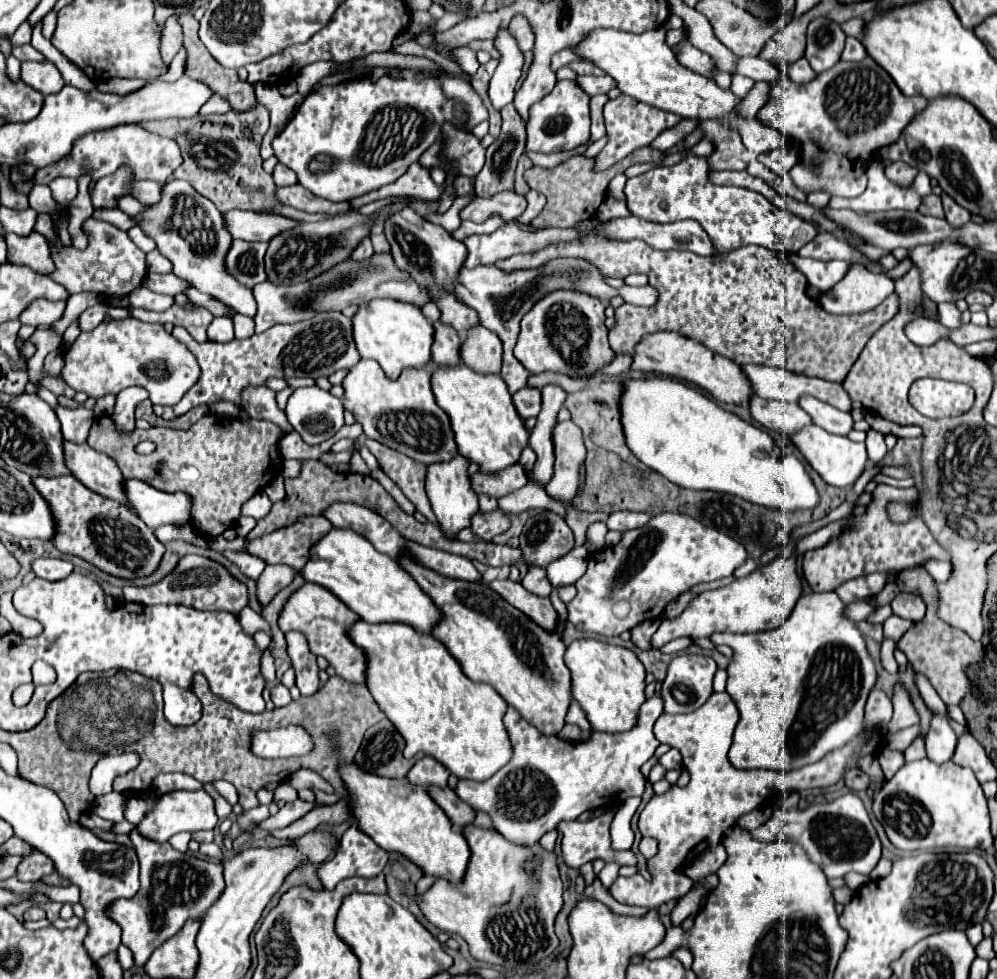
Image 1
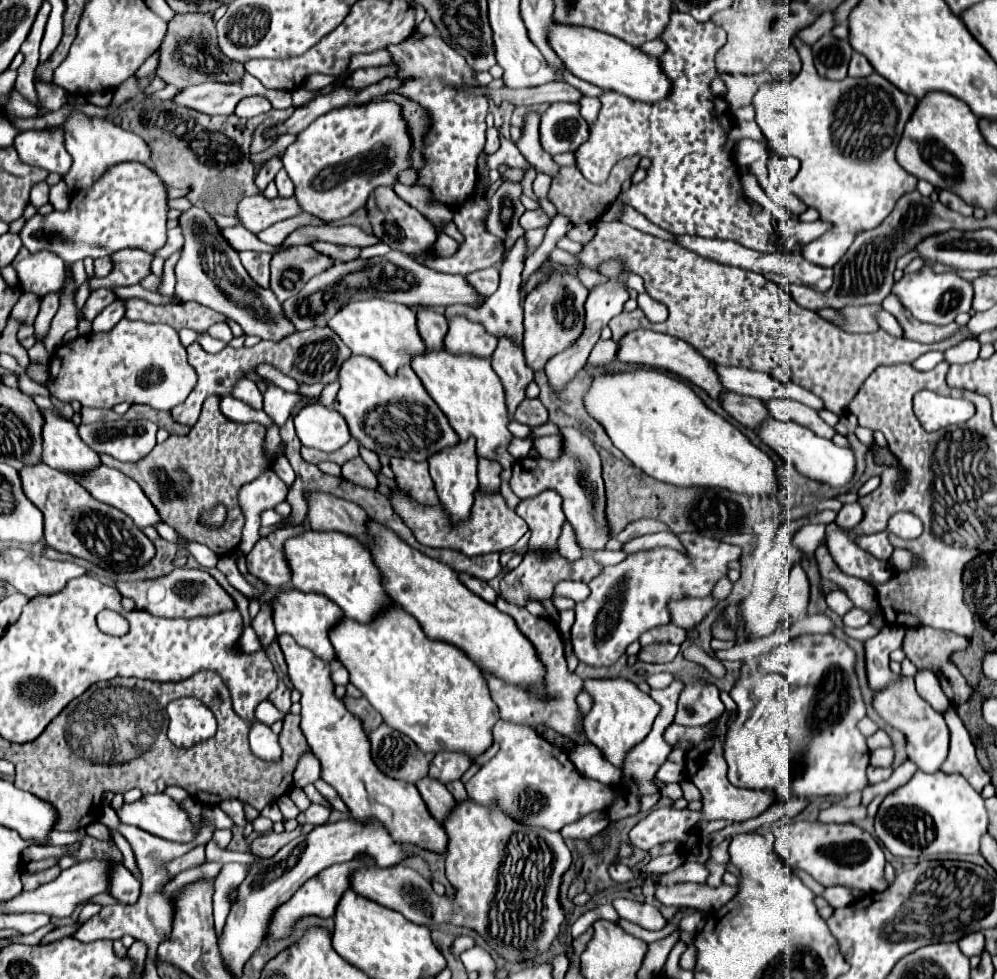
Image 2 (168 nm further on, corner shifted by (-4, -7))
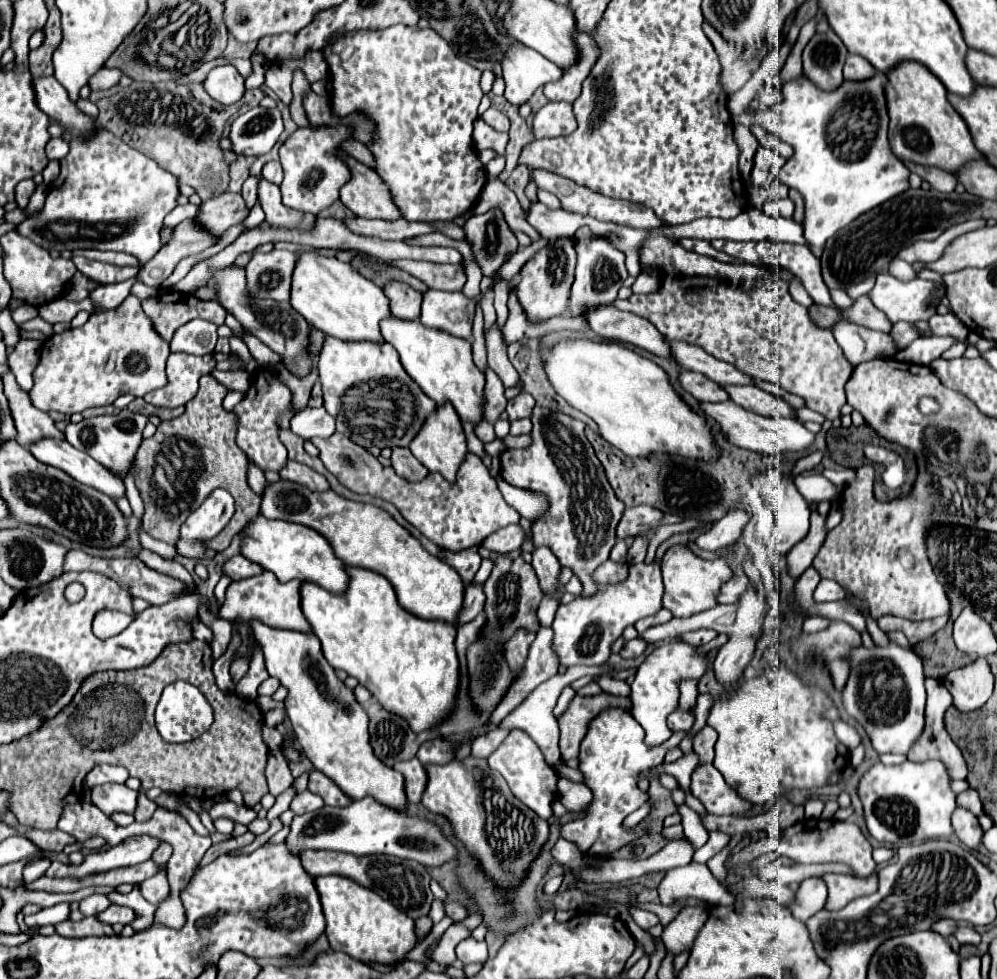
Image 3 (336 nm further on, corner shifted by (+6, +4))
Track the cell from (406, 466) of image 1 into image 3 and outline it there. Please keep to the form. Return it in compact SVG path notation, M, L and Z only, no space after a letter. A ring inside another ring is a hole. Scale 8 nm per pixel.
M395 447L393 455L391 455L391 463L393 469L397 471L399 477L405 477L407 481L421 481L423 477L427 477L427 467L423 467L409 449L405 447Z

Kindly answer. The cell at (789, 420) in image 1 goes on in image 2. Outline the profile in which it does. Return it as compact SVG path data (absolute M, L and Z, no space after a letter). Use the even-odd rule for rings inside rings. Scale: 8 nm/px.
M725 392L721 396L721 404L737 422L741 422L743 426L747 426L751 430L761 428L771 418L767 406L759 398L739 396L735 392Z

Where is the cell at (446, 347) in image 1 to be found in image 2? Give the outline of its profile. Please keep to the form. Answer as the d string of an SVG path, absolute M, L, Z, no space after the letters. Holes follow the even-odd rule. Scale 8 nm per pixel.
M419 310L419 334L429 350L443 350L445 348L445 334L447 334L447 320L443 314L433 310Z

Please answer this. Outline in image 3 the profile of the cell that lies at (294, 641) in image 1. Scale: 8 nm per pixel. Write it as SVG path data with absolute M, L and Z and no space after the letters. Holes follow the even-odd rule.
M249 621L249 627L253 639L261 645L269 675L277 677L289 691L285 711L297 735L297 743L313 767L329 775L349 797L363 799L371 795L383 805L403 811L407 803L403 777L373 755L367 731L369 715L355 699L353 689L345 687L335 675L335 669L325 661L321 641L313 633L275 629L261 621Z

